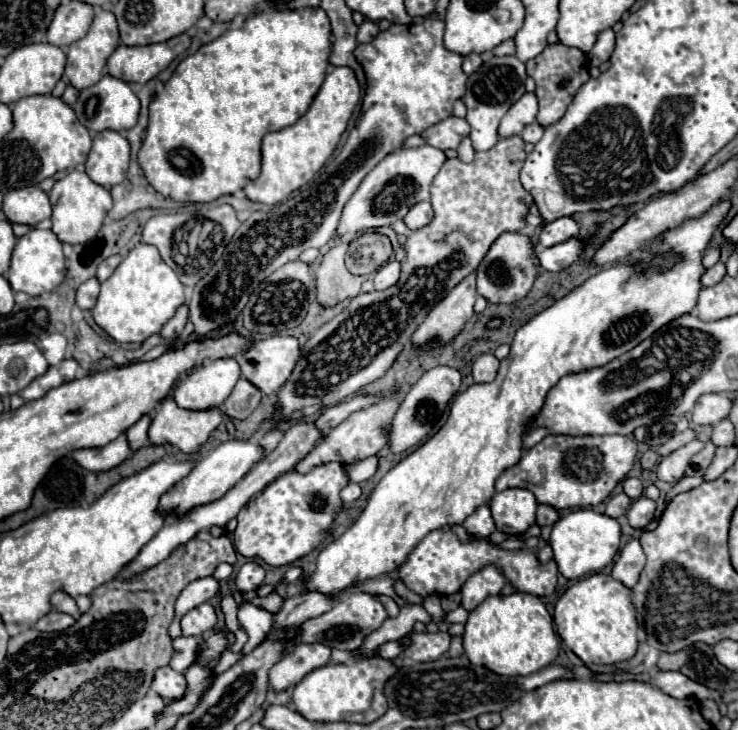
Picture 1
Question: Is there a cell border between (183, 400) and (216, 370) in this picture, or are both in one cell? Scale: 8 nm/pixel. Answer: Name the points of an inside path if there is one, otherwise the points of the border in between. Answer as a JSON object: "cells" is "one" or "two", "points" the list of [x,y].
{"cells":"one","points":[[181,395]]}

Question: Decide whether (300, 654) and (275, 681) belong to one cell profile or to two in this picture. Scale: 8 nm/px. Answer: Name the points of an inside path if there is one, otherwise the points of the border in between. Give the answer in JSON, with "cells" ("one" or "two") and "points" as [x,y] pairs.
{"cells":"one","points":[[299,653]]}

